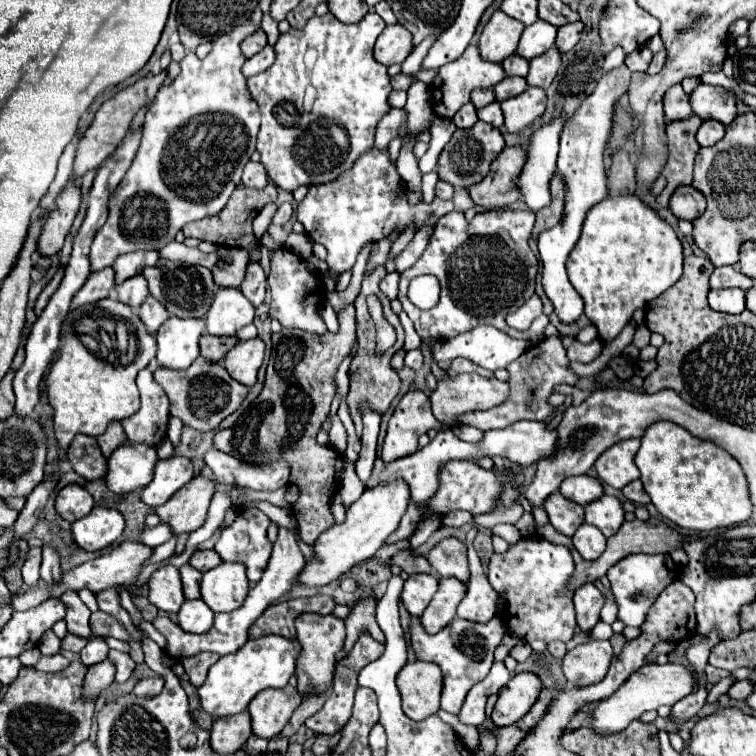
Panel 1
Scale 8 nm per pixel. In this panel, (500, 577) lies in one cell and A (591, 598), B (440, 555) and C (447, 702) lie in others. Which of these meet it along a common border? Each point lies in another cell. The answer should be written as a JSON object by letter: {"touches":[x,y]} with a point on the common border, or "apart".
{"A":{"touches":[574,609]},"B":"apart","C":{"touches":[503,621]}}

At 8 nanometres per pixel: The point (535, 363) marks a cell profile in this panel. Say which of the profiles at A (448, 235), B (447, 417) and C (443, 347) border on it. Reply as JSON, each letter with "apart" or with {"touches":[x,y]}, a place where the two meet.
{"A":{"touches":[538,342]},"B":{"touches":[491,407]},"C":{"touches":[518,358]}}

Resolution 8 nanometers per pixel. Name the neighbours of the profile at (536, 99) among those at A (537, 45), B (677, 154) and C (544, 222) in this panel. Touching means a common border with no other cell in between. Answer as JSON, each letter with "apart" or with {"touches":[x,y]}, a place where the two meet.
{"A":"apart","B":"apart","C":"apart"}

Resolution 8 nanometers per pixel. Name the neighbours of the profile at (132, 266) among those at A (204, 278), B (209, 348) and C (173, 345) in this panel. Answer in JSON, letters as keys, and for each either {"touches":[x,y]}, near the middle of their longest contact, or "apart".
{"A":{"touches":[150,266]},"B":"apart","C":"apart"}

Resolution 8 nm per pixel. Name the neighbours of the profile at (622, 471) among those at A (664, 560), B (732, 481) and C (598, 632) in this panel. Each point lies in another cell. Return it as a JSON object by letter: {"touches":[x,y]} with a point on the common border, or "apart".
{"A":"apart","B":{"touches":[634,460]},"C":"apart"}

